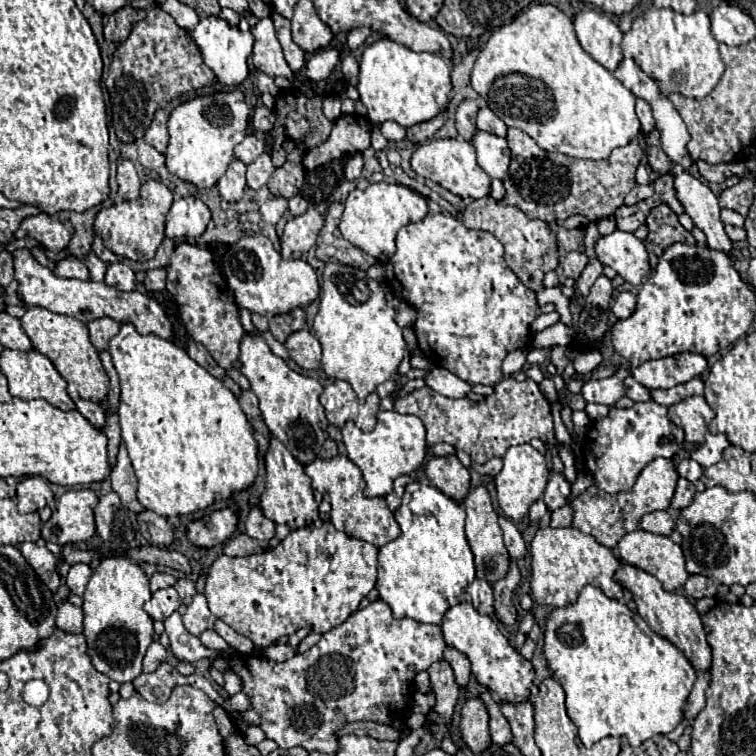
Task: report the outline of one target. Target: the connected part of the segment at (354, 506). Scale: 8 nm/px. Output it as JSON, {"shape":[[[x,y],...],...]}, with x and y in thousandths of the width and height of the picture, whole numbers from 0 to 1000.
{"shape":[[[443,603],[438,608],[419,606],[403,619],[403,624],[406,624],[406,630],[411,630],[411,643],[417,643],[417,646],[422,643],[425,651],[433,653],[435,667],[438,667],[438,677],[435,677],[438,693],[446,701],[451,701],[467,712],[491,717],[499,725],[515,720],[517,714],[522,714],[530,706],[530,698],[522,690],[520,677],[515,675],[509,659],[480,656],[480,646],[483,646],[480,627],[459,603]]]}

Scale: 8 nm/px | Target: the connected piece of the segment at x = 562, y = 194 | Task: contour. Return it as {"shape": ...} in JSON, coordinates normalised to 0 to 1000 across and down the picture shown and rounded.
{"shape":[[[673,169],[671,188],[676,198],[676,220],[665,238],[671,251],[665,267],[687,275],[700,288],[713,288],[718,294],[747,291],[758,283],[779,288],[782,308],[774,308],[774,336],[778,341],[787,341],[786,323],[794,313],[787,288],[811,283],[819,272],[824,272],[824,262],[840,246],[840,225],[851,206],[848,193],[843,188],[832,188],[829,193],[813,196],[806,209],[787,214],[755,209],[739,201],[724,201],[687,169]]]}

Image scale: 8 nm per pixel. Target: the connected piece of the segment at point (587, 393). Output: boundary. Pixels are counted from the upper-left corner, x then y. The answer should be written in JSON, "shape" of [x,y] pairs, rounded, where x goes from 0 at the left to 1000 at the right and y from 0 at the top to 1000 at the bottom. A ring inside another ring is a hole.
{"shape":[[[819,487],[811,497],[798,500],[798,503],[779,503],[771,508],[771,526],[776,532],[790,532],[790,534],[800,534],[800,537],[811,537],[819,526],[827,524],[827,511],[824,503],[832,495],[832,489]]]}

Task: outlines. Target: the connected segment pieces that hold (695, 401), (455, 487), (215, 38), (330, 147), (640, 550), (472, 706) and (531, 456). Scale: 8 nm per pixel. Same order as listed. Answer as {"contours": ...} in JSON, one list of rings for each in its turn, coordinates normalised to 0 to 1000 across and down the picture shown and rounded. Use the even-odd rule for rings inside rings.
{"contours":[[[[914,524],[885,537],[885,553],[903,566],[909,585],[930,587],[935,563],[943,556],[943,542],[930,524]]],[[[573,603],[562,624],[567,638],[575,646],[583,646],[583,651],[589,651],[589,656],[594,656],[597,661],[604,661],[604,667],[610,667],[620,653],[623,630],[620,622],[604,608],[604,603]]],[[[276,21],[276,24],[269,24],[261,37],[255,40],[255,53],[258,58],[263,61],[266,71],[269,71],[269,82],[282,93],[282,98],[287,101],[287,106],[292,111],[300,111],[300,114],[316,114],[327,98],[329,98],[329,90],[327,90],[327,77],[332,74],[332,66],[335,66],[335,48],[332,42],[319,42],[316,37],[311,34],[303,34],[295,24],[287,24],[287,21]]],[[[459,151],[440,161],[440,172],[435,183],[406,201],[401,220],[406,225],[414,225],[419,220],[427,220],[438,212],[464,206],[472,201],[480,201],[491,193],[491,164],[483,153],[475,151]]],[[[840,701],[840,704],[832,704],[827,706],[819,720],[819,738],[827,743],[827,746],[835,746],[840,751],[848,751],[858,759],[864,759],[874,772],[877,772],[877,780],[882,783],[890,783],[890,780],[898,780],[906,767],[911,765],[909,754],[906,754],[906,738],[903,738],[903,730],[901,725],[885,712],[885,709],[872,709],[872,706],[864,706],[864,704],[853,704],[853,701]]],[[[634,923],[615,926],[610,937],[610,952],[607,952],[607,968],[612,981],[628,995],[636,997],[647,984],[647,944],[642,931]]],[[[702,587],[676,590],[665,603],[665,622],[655,630],[657,664],[665,680],[676,685],[679,690],[697,683],[700,669],[718,656],[724,635],[726,635],[726,619],[724,619],[724,608],[718,601],[713,601]]]]}

